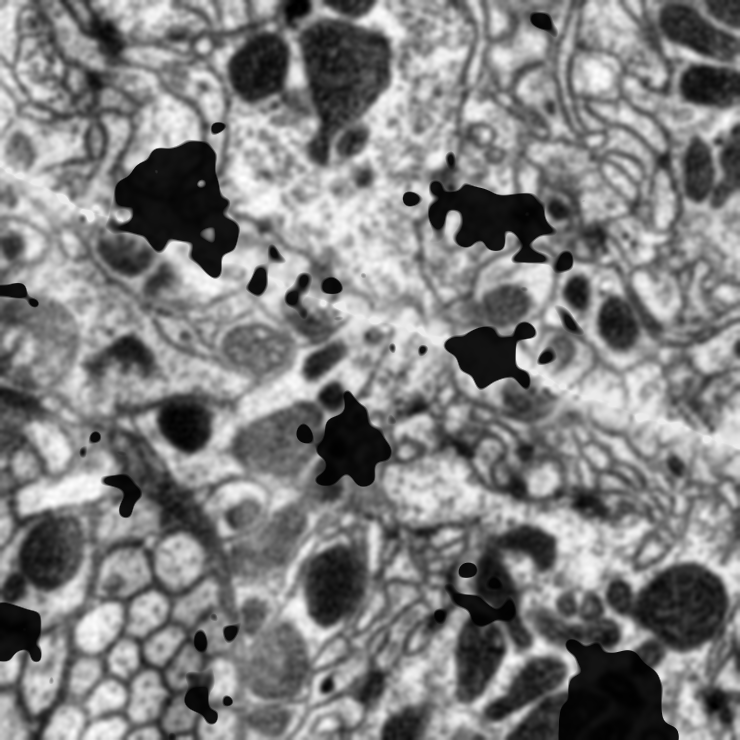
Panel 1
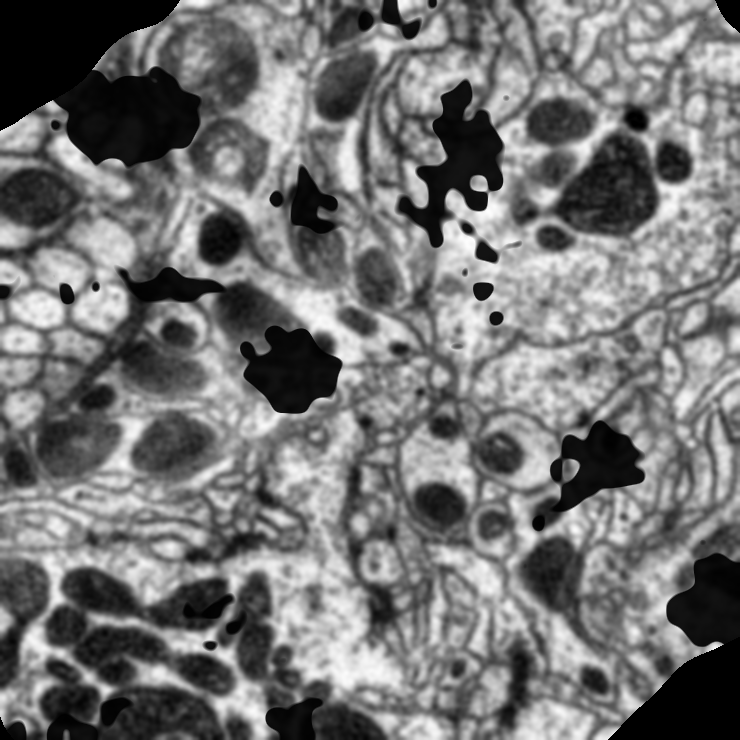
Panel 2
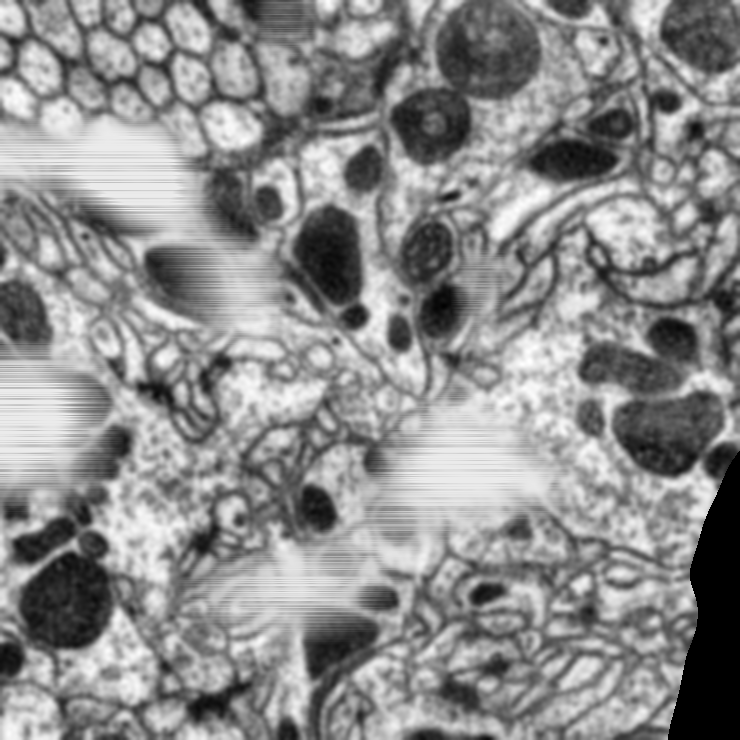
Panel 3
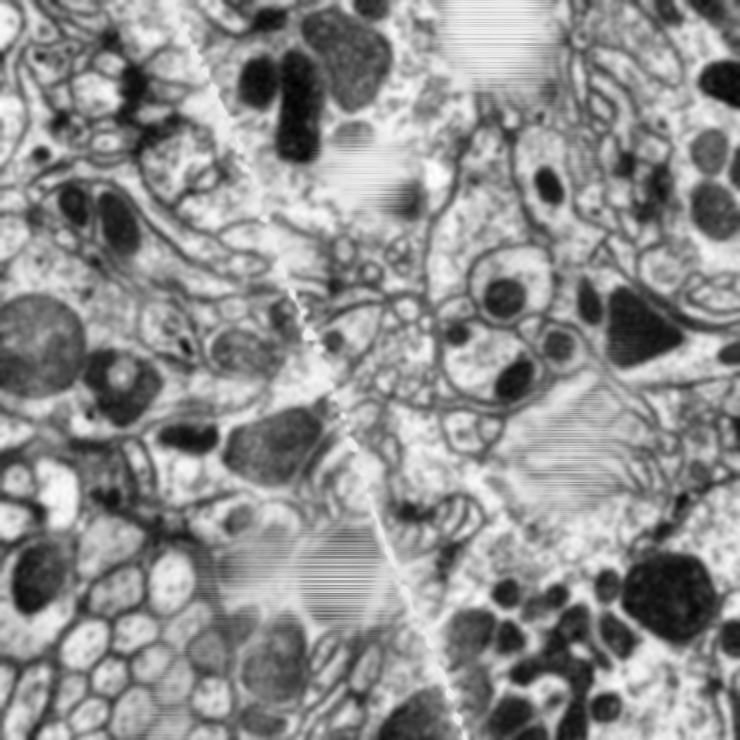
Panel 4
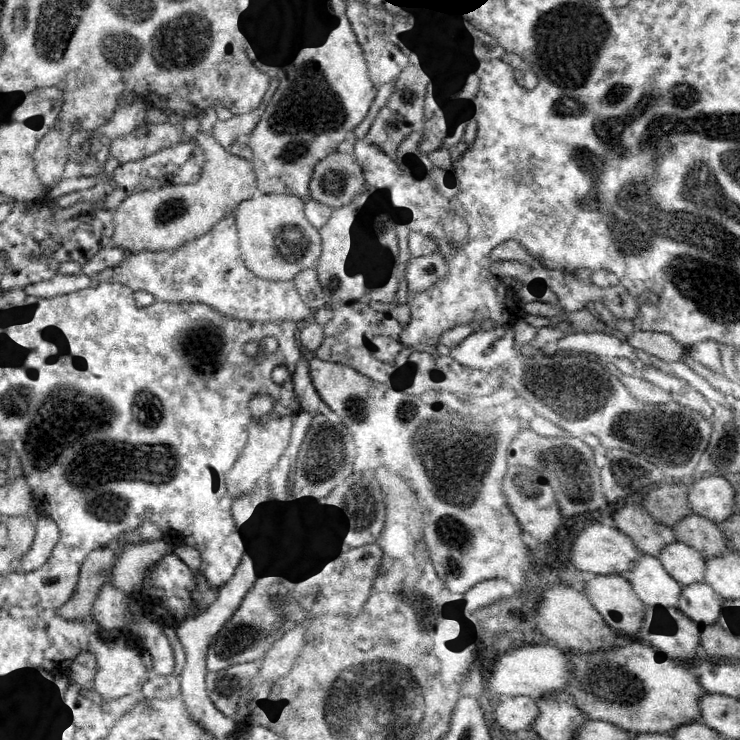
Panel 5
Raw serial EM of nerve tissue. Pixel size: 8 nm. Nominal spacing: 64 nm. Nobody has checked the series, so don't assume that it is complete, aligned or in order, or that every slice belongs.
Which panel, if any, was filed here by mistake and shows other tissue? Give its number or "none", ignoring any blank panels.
none

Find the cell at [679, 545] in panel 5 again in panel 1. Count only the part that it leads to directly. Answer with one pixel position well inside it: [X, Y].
[159, 649]

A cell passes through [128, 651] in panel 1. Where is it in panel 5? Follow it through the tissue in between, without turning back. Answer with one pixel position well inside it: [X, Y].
[700, 601]

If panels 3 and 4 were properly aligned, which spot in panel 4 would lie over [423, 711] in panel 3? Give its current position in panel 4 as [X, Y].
[683, 225]

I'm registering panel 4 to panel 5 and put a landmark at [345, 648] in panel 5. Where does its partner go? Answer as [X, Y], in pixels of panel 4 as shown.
[99, 323]

